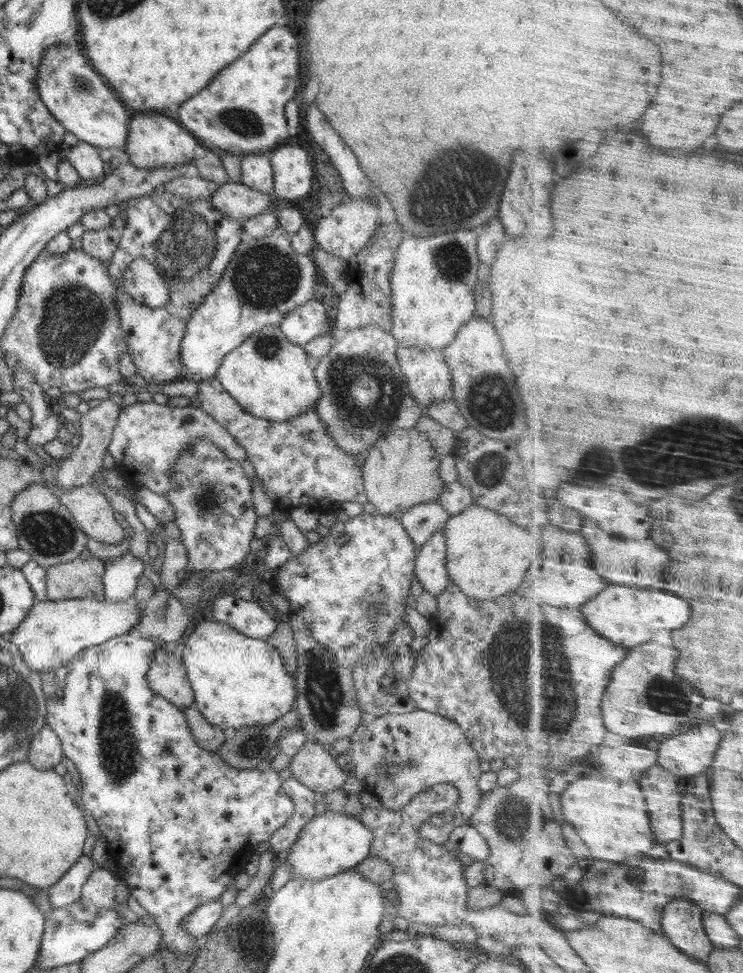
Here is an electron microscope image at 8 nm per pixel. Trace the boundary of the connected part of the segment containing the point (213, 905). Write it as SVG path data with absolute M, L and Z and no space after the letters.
M221 900L203 904L182 920L183 930L194 939L202 941L206 935L210 934L225 909Z

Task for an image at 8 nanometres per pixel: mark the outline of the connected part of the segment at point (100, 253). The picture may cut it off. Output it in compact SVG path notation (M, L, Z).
M112 224L102 230L86 231L82 236L82 250L89 256L107 262L118 249L121 240L121 229L112 227Z

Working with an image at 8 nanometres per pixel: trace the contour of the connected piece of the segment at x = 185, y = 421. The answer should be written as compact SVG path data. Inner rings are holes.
M136 402L120 409L120 414L114 426L112 440L108 451L116 460L117 472L122 474L125 481L134 486L144 486L160 495L168 495L176 487L176 480L172 480L172 467L176 458L183 452L188 443L196 437L204 437L212 441L225 453L225 456L241 463L246 458L245 450L238 444L228 431L216 422L204 410L196 406L185 407L158 404L150 402Z

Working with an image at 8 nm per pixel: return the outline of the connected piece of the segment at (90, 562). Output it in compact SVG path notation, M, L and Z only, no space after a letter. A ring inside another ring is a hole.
M88 549L83 550L74 560L47 567L46 574L46 596L52 601L79 598L102 599L105 596L102 580L104 560L92 555Z

